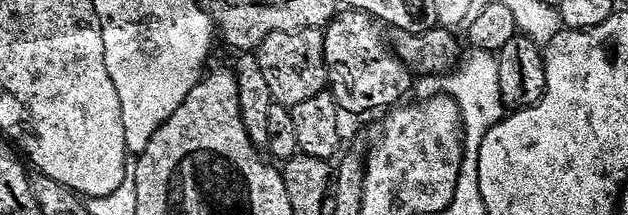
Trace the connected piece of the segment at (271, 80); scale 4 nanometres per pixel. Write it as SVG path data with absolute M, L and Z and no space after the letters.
M299 28L294 32L271 32L256 46L259 68L272 100L279 106L292 107L305 99L311 99L326 88L329 73L323 61L323 32L317 28Z

